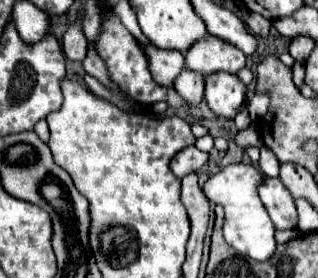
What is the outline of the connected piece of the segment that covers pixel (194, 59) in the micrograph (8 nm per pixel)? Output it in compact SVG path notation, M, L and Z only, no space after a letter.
M207 36L187 50L185 68L199 72L205 78L215 72L239 74L239 70L245 68L245 54L225 40Z

